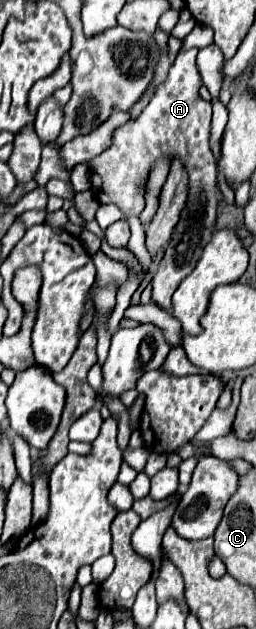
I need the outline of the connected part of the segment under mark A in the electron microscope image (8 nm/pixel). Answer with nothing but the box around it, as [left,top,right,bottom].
[90,48,216,310]

